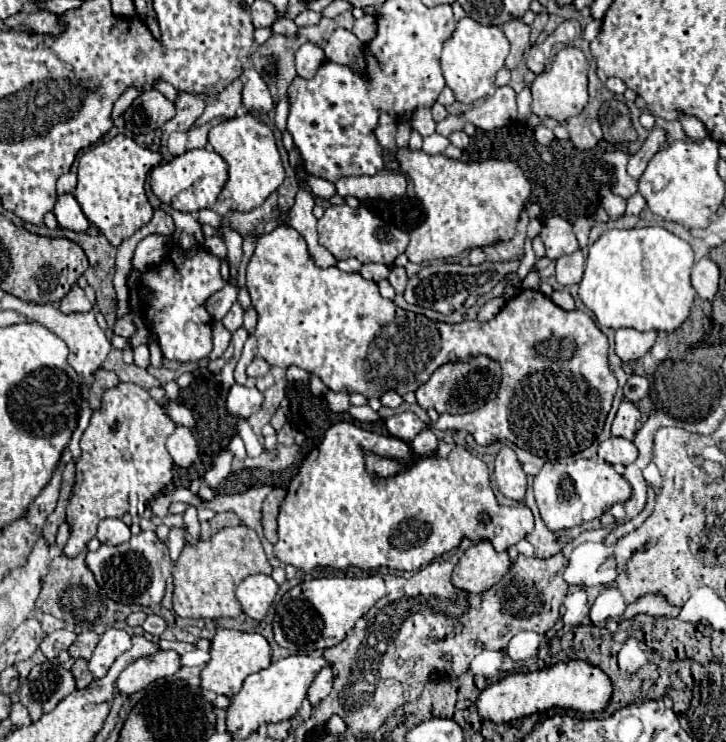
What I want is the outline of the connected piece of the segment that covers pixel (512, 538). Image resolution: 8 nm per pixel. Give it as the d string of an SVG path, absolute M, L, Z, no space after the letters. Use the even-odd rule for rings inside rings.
M337 422L325 432L323 442L303 460L287 488L287 496L279 510L279 540L275 544L275 558L305 572L317 566L357 566L361 570L393 568L411 572L431 564L445 552L455 550L465 538L471 542L489 540L497 552L503 552L531 530L531 510L525 504L499 504L491 490L485 462L467 448L455 446L447 458L417 456L411 446L399 438L363 430L353 422ZM367 452L397 460L403 464L403 470L389 478L371 476L365 470Z

